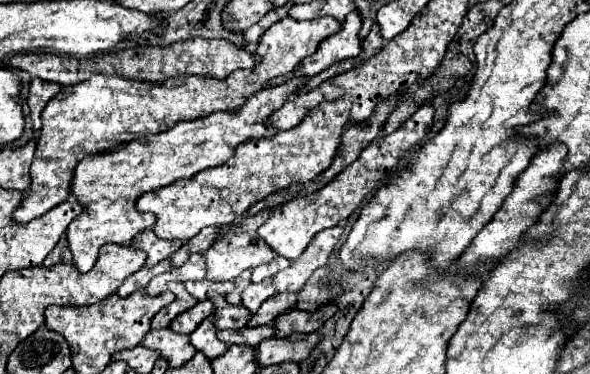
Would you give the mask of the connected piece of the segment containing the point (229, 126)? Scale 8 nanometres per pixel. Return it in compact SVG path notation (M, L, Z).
M293 77L283 85L267 87L259 91L259 95L253 95L247 101L247 107L239 111L239 115L207 115L207 119L197 119L195 123L177 123L169 131L125 143L125 147L117 147L117 151L111 151L111 155L87 155L77 165L71 187L77 201L85 205L85 211L67 227L69 249L73 251L77 269L81 273L91 271L101 245L129 245L137 233L155 225L155 215L145 215L135 207L137 199L143 193L155 191L159 187L171 185L177 179L187 179L203 169L225 163L239 143L269 137L271 131L267 127L267 119L277 109L281 109L285 101L293 99L307 81L309 77Z

